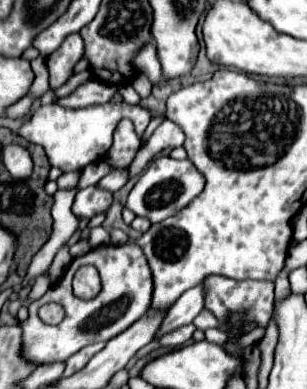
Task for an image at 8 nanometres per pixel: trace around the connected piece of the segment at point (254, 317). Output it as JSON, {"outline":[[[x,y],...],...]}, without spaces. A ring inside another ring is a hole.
{"outline":[[[208,275],[208,279],[204,279],[202,283],[204,287],[204,303],[206,309],[210,309],[220,323],[224,323],[224,319],[228,321],[230,313],[238,313],[248,309],[248,321],[252,321],[252,329],[258,325],[268,325],[268,319],[274,311],[274,283],[270,281],[236,281],[236,279],[228,279],[228,277],[220,277],[220,275]]]}

